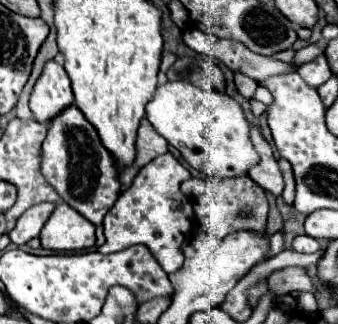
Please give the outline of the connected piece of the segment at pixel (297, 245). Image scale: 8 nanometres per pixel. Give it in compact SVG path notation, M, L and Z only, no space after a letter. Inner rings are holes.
M296 236L296 238L294 238L292 248L294 248L296 252L306 252L306 254L312 254L312 252L316 252L316 248L320 248L320 244L318 244L316 240L312 240L310 236Z

